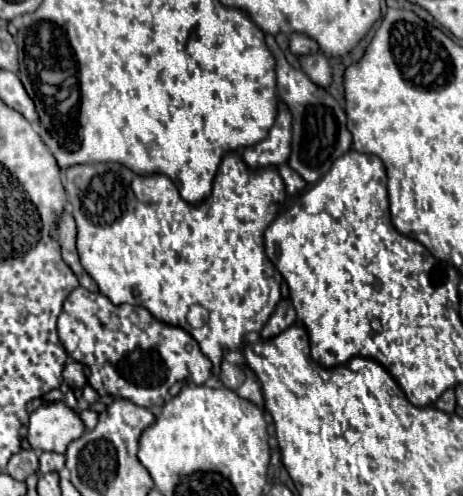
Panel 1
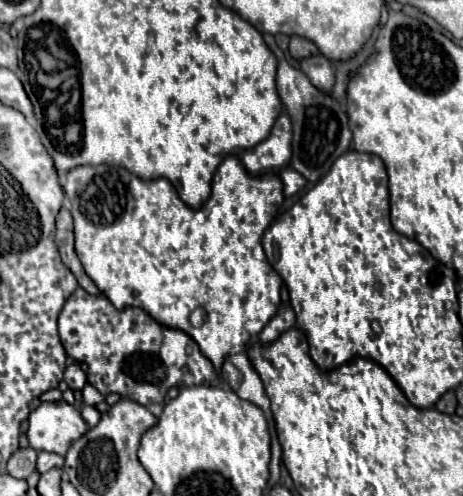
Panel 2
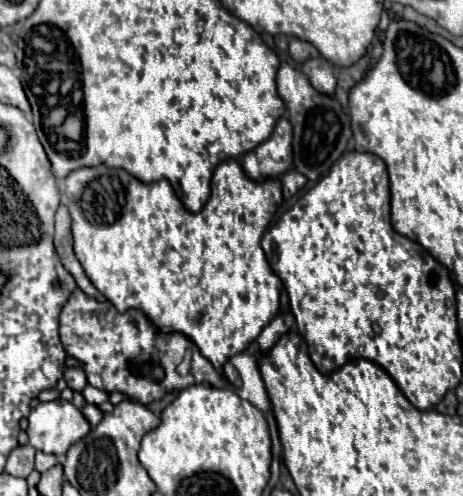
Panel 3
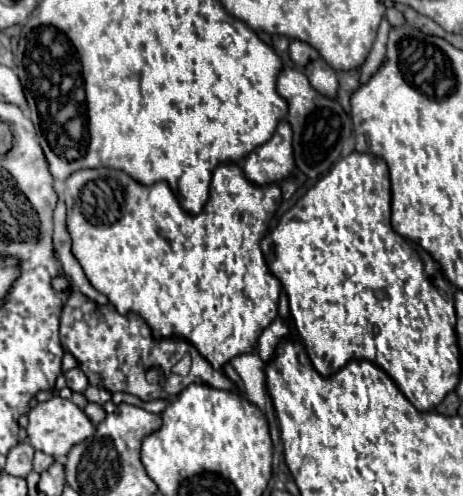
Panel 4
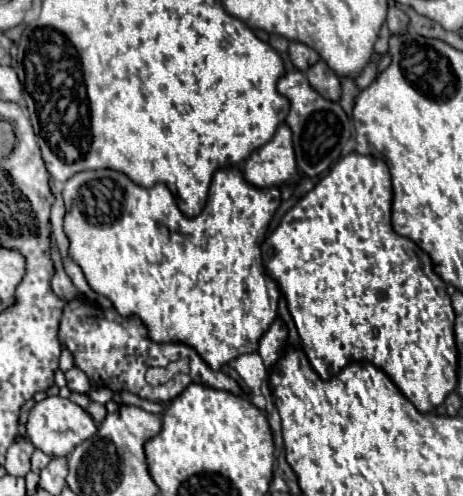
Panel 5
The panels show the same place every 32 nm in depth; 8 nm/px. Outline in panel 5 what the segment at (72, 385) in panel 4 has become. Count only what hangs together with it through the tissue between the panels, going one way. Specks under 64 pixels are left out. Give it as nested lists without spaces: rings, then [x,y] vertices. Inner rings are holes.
[[[70,368],[66,372],[66,382],[68,382],[68,388],[72,392],[80,392],[80,394],[86,394],[90,390],[90,380],[84,372],[80,372],[80,368]]]

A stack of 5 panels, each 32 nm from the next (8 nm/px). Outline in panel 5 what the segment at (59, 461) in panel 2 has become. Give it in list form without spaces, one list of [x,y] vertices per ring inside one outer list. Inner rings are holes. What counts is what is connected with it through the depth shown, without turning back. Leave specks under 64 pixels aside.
[[[34,450],[34,454],[32,454],[32,458],[30,458],[30,464],[32,464],[32,472],[40,472],[46,464],[50,462],[50,456],[46,456],[42,450]]]

